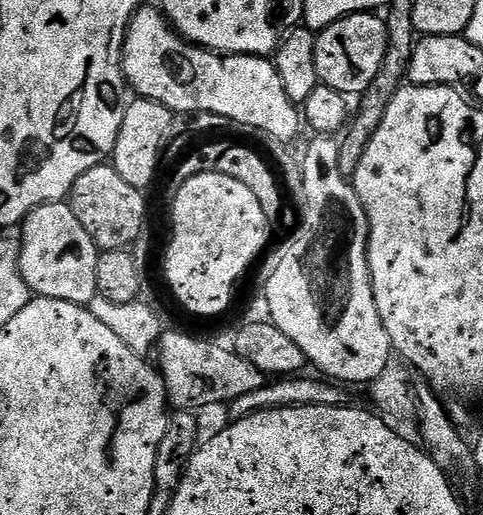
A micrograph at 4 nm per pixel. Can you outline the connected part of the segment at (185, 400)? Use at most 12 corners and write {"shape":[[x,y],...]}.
{"shape":[[166,331],[156,365],[178,411],[226,407],[267,374],[235,350]]}

